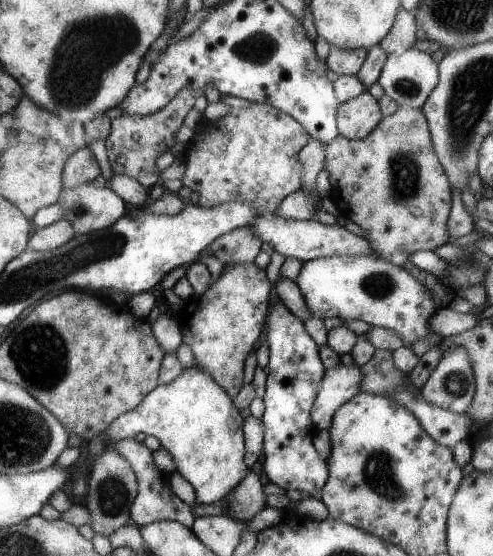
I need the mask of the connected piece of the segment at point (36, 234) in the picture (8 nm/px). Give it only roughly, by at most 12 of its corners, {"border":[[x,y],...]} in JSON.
{"border":[[67,219],[33,229],[26,251],[50,251],[76,235]]}

